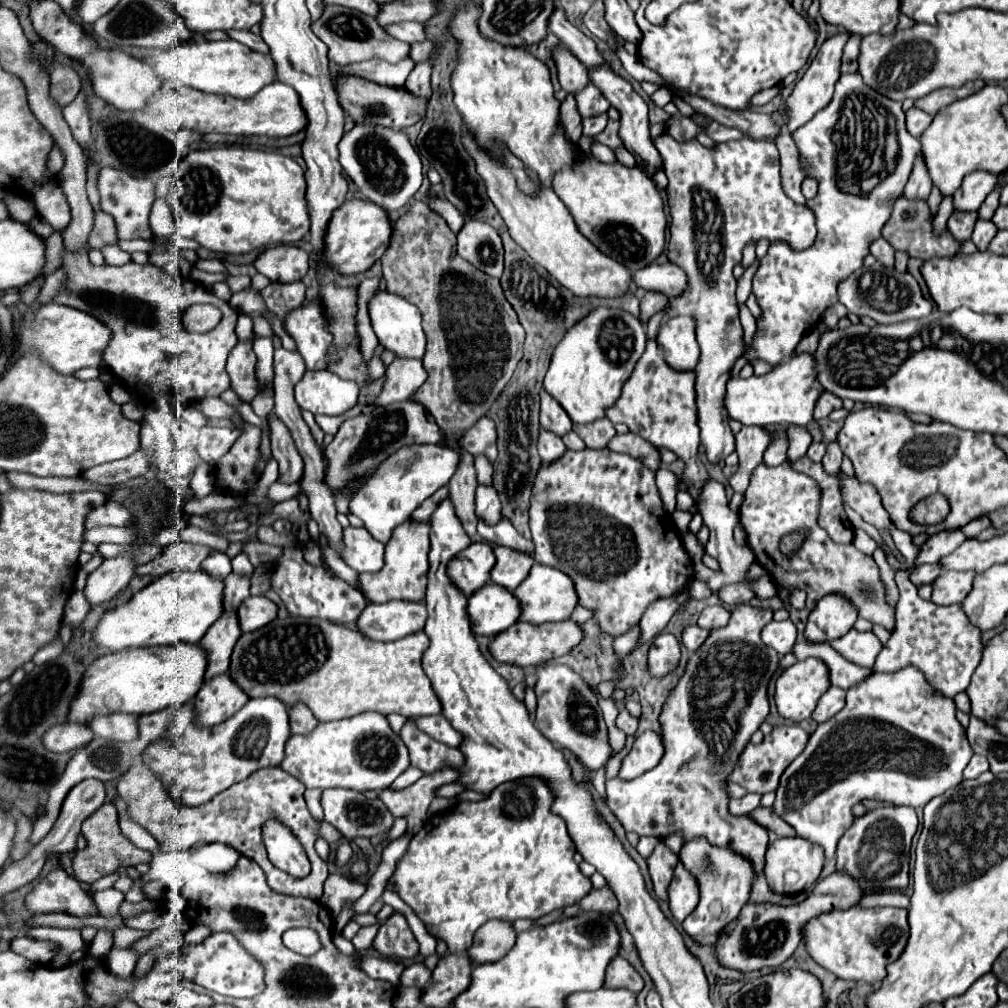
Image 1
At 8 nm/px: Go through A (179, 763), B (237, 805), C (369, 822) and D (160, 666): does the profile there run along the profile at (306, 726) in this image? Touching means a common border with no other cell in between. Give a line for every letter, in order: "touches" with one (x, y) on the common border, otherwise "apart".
A: touches (289, 722)
B: apart
C: apart
D: apart

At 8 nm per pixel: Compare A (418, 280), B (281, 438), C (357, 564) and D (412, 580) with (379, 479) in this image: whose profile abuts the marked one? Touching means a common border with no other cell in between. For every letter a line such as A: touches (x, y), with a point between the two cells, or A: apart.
A: touches (458, 462)
B: apart
C: touches (373, 535)
D: touches (395, 527)

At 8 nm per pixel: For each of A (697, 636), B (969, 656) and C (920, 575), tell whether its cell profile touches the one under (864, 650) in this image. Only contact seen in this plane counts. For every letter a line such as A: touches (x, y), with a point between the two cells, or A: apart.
A: apart
B: touches (877, 655)
C: apart

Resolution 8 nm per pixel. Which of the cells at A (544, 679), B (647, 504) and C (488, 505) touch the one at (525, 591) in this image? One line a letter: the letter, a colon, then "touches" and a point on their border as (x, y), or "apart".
A: apart
B: touches (563, 574)
C: apart

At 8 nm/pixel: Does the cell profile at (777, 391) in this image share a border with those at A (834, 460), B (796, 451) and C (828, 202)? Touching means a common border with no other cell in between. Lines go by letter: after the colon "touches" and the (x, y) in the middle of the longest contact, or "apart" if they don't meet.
A: apart
B: touches (797, 426)
C: touches (784, 360)

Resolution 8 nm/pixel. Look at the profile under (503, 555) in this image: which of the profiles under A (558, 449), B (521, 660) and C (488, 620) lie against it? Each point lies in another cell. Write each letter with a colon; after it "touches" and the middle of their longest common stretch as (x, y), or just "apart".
A: apart
B: apart
C: touches (501, 586)

